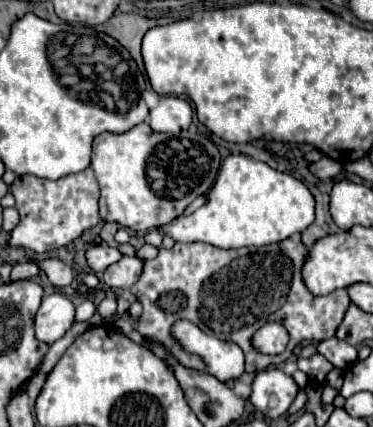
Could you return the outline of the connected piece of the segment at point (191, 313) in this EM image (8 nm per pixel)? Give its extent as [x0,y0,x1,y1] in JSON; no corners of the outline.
[131,236,351,372]

